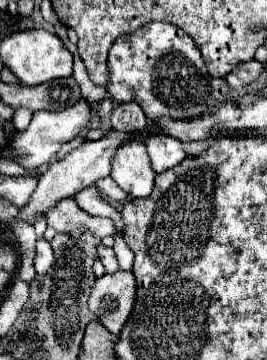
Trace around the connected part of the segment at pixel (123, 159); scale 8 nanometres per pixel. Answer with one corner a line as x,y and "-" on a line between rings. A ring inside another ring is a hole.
132,140
116,150
110,176
126,194
134,198
150,196
156,172
150,168
150,158
142,140

